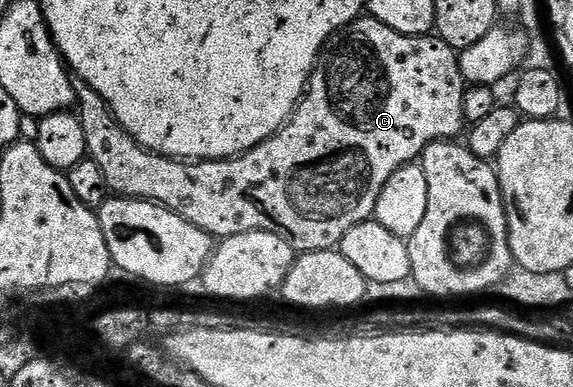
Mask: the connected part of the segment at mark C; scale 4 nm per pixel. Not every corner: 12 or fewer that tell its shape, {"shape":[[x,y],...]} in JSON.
{"shape":[[347,24],[283,128],[140,145],[77,78],[109,193],[213,238],[333,251],[466,128],[457,49]]}

